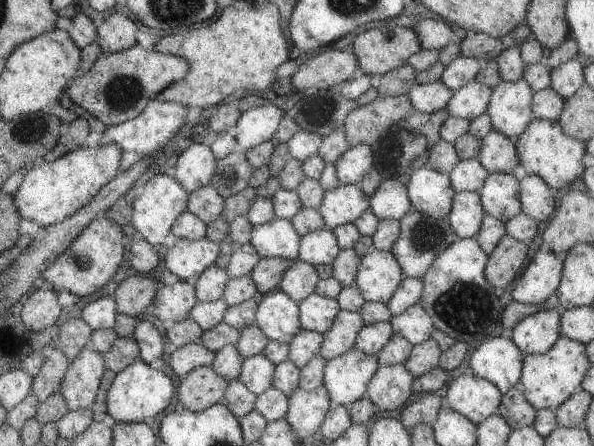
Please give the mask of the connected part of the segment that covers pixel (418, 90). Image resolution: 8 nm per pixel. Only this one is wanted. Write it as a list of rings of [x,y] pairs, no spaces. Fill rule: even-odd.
[[[438,79],[430,83],[414,84],[406,94],[416,112],[434,113],[446,107],[452,93],[453,91]]]

